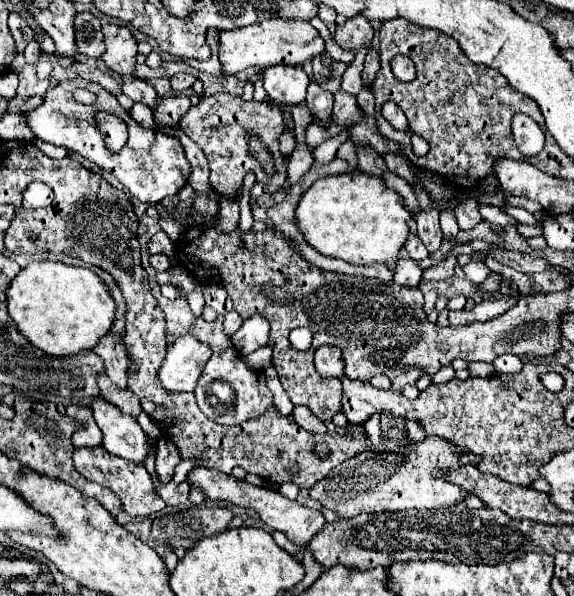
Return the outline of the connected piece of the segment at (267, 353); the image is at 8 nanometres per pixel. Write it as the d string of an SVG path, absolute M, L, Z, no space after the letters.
M267 345L267 347L263 347L263 349L259 349L259 351L251 353L251 355L247 355L247 357L243 359L243 363L245 363L249 369L255 369L255 371L269 367L269 365L271 365L271 347Z

